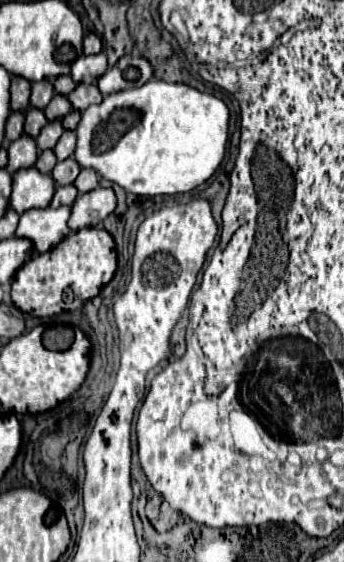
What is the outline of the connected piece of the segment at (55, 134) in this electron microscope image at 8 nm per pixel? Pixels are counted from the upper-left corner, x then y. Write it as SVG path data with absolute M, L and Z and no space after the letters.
M59 120L49 122L49 124L41 130L41 134L37 136L37 148L39 148L39 150L53 148L53 146L57 144L57 140L61 138L61 134L63 134L63 126L61 126L61 122L59 122Z

